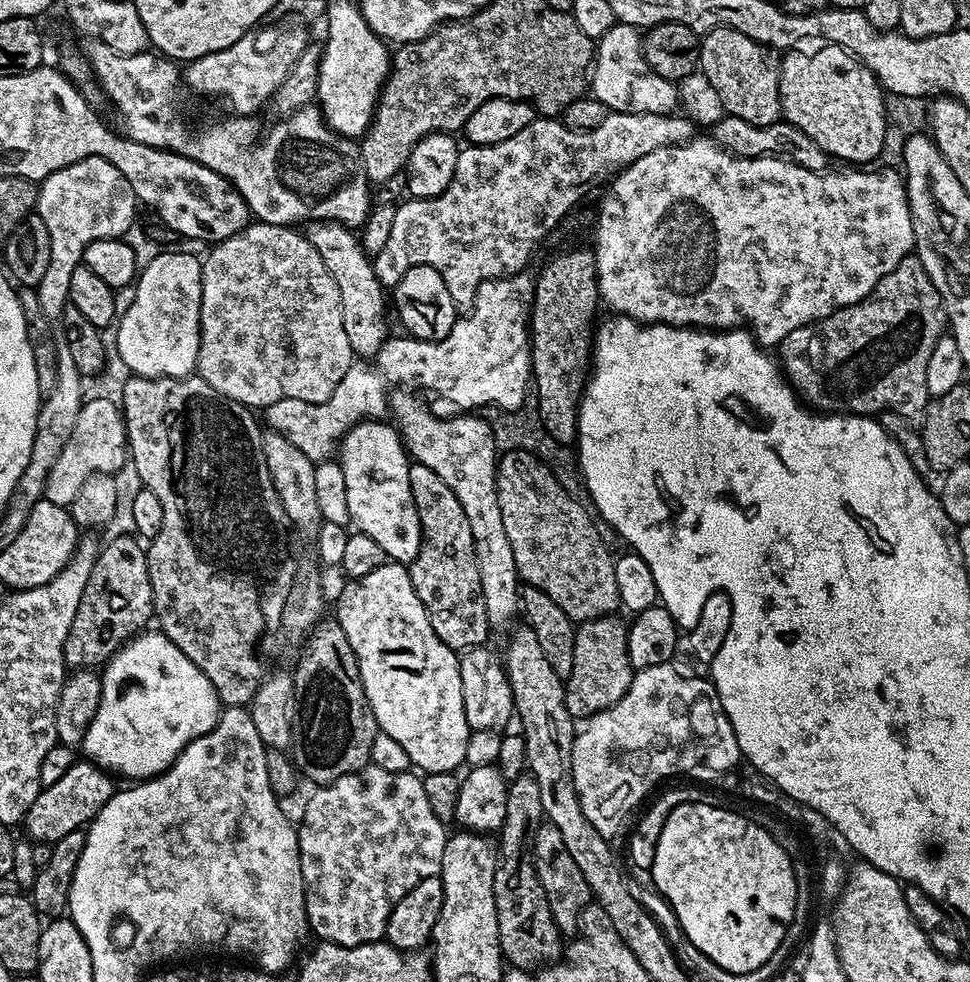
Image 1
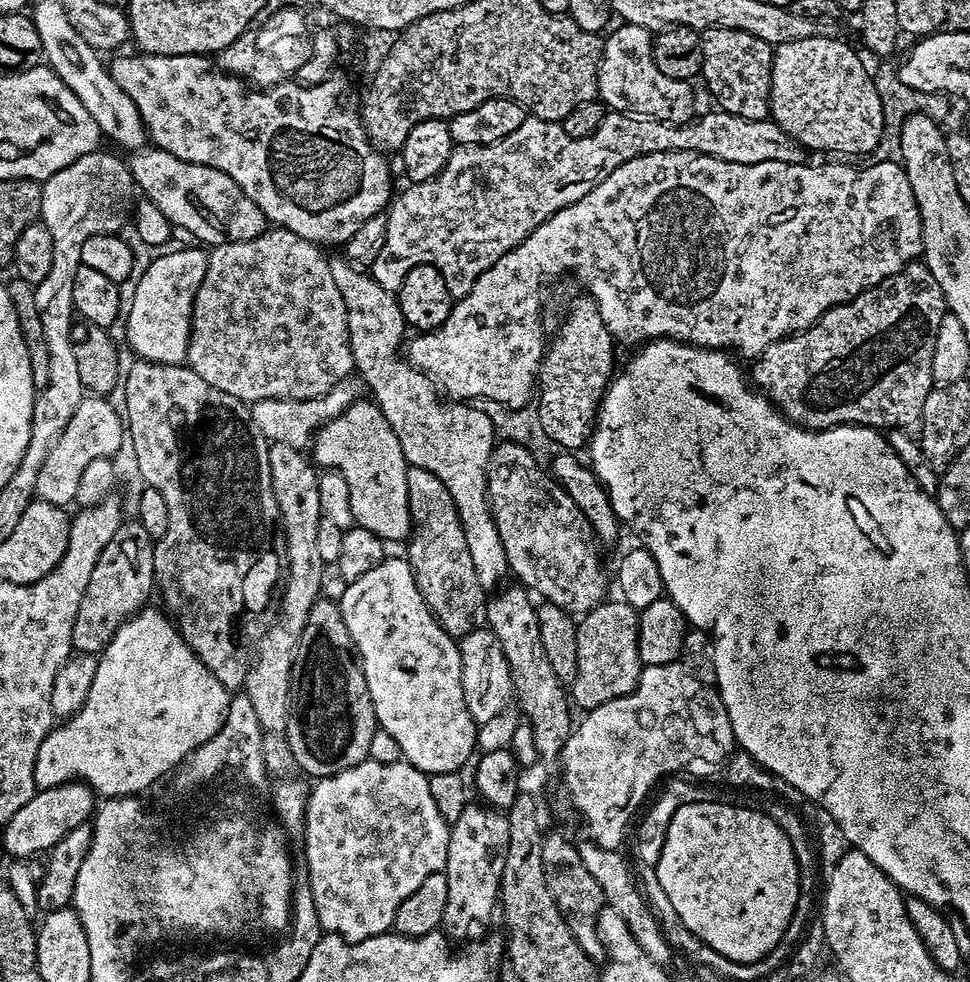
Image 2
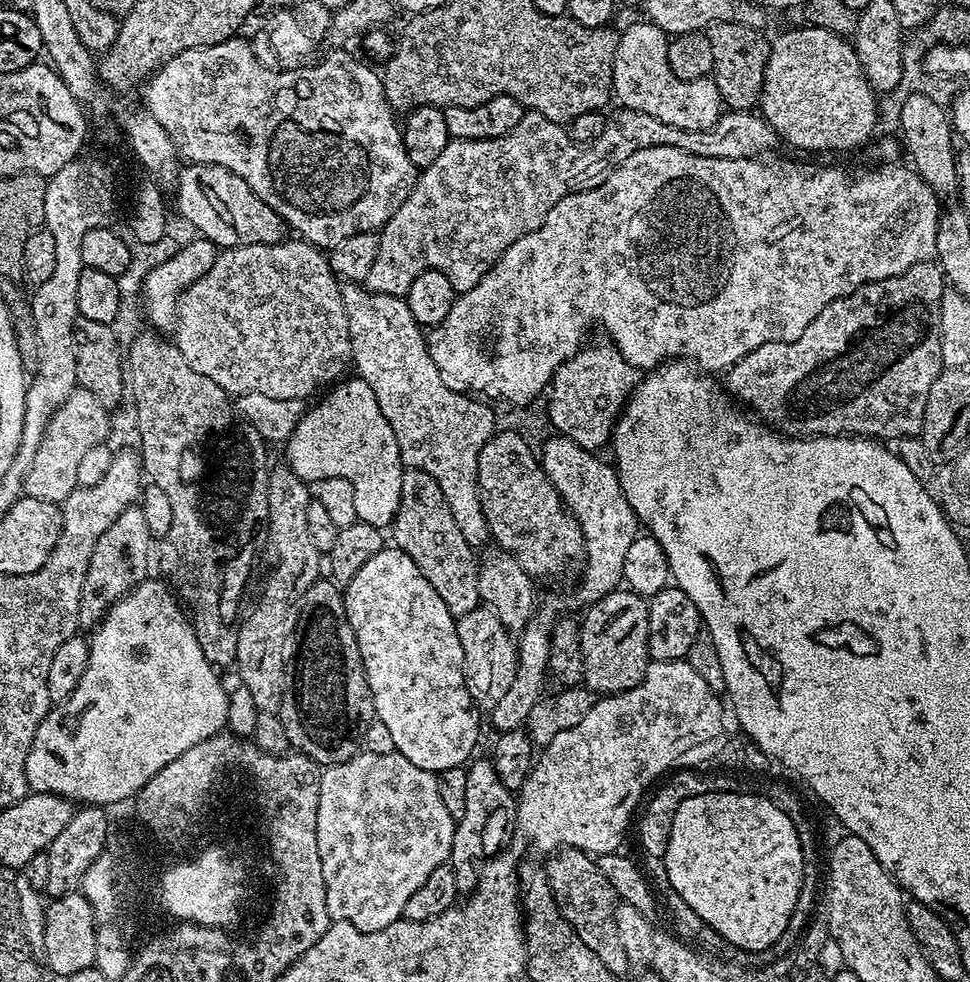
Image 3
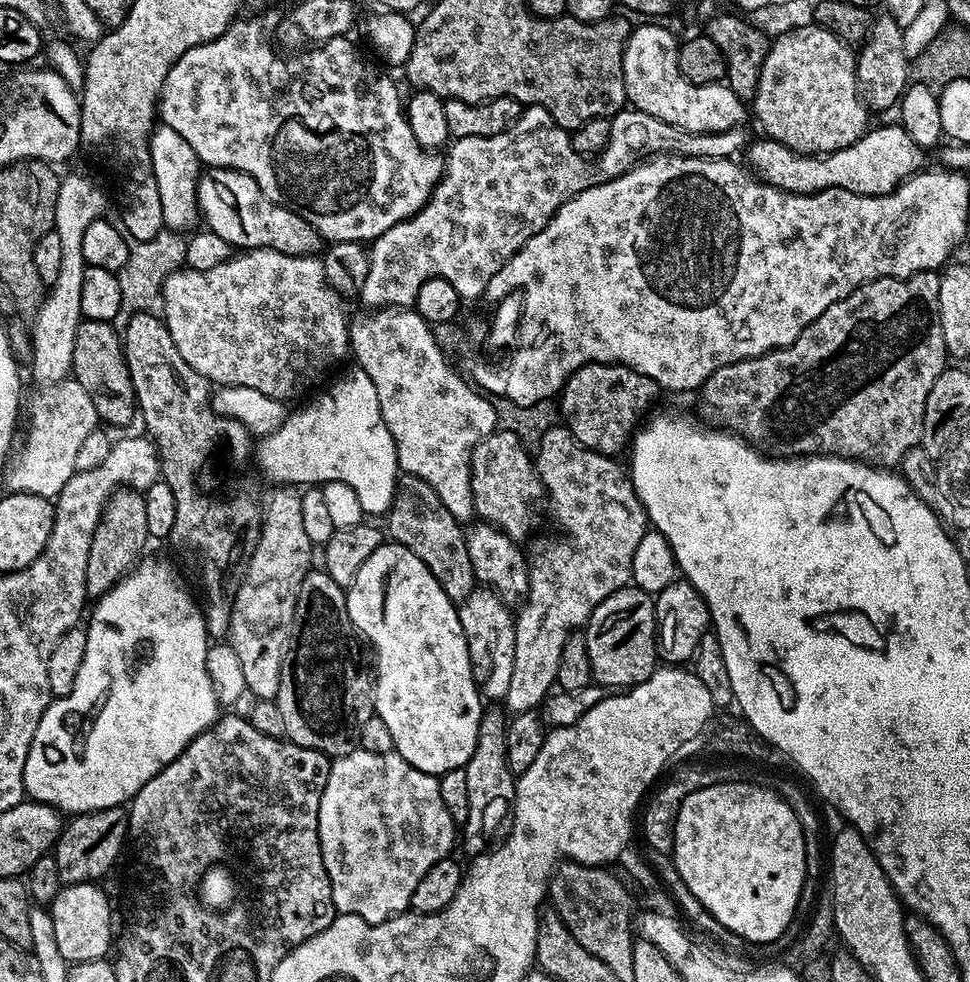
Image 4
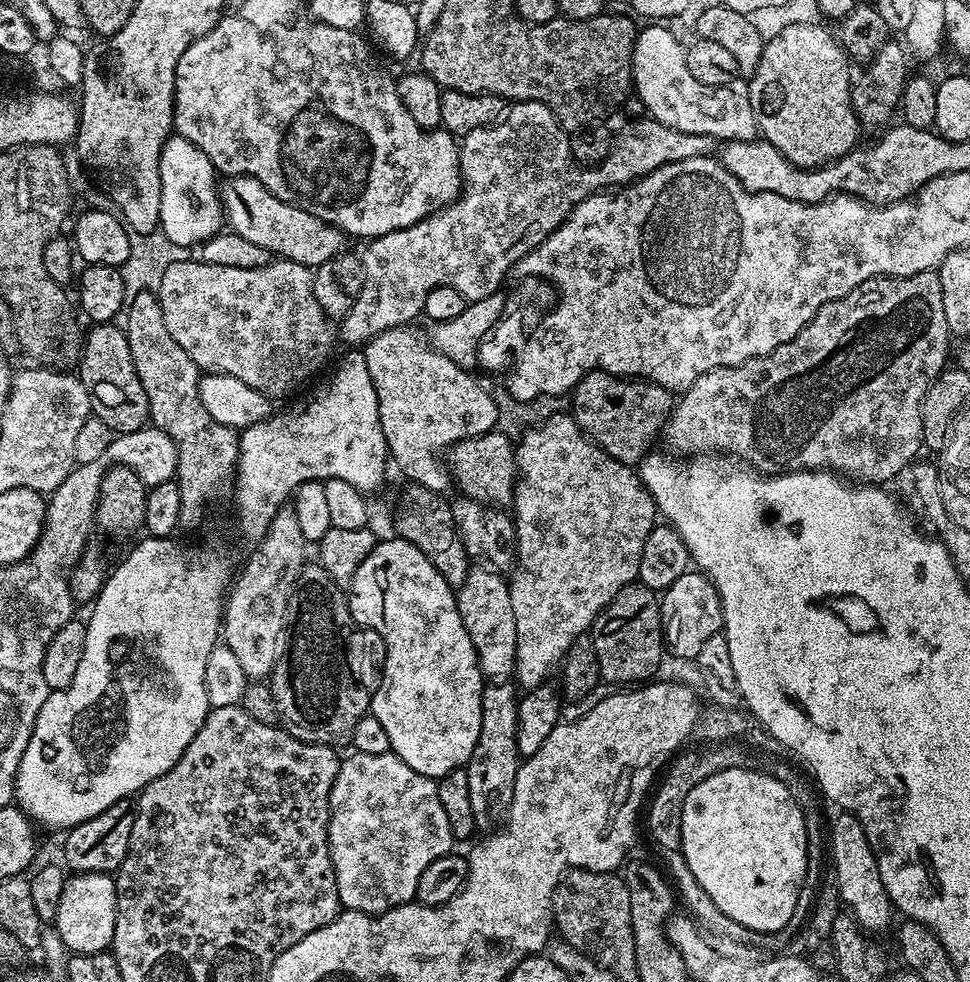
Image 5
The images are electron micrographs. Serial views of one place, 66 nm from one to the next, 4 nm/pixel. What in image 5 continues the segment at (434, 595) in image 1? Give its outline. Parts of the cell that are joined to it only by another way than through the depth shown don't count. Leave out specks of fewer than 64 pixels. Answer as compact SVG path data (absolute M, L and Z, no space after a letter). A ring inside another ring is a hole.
M407 483L396 500L396 509L392 512L392 524L396 527L395 535L410 542L434 562L434 570L446 578L446 582L459 586L466 578L470 567L470 557L460 537L460 531L452 517L452 505L445 497L421 484Z

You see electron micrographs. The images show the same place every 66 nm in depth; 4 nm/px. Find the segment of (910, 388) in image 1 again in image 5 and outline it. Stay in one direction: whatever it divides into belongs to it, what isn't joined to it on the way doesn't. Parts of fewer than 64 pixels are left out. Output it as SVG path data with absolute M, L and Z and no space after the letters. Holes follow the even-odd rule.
M939 271L919 272L913 276L875 276L872 280L862 282L850 294L834 302L825 302L822 310L814 314L814 318L797 336L770 350L770 354L702 374L698 382L694 382L694 386L690 386L679 397L666 425L666 440L668 436L668 444L673 448L671 451L681 457L688 458L693 454L731 454L741 464L765 476L781 476L784 472L831 470L852 482L873 486L887 485L887 480L894 479L904 467L905 471L917 459L916 451L921 451L924 443L922 402L934 378L949 363L948 339L950 333L946 326L946 314L942 310L942 282Z

